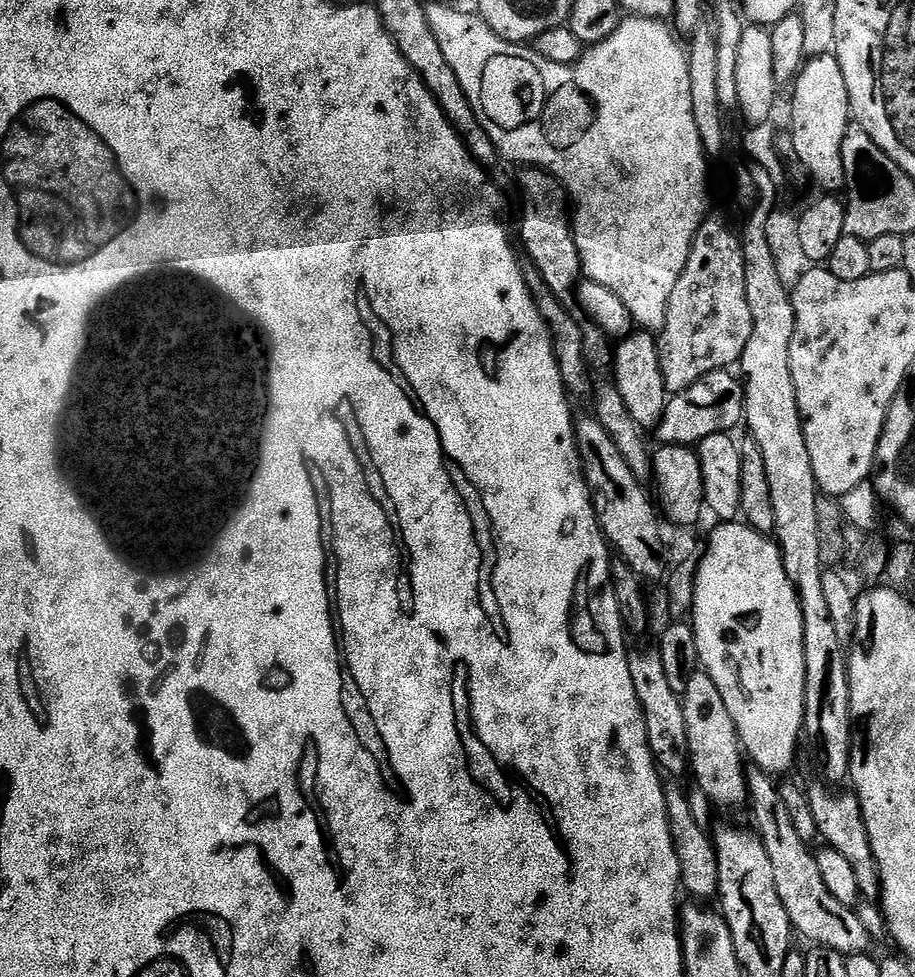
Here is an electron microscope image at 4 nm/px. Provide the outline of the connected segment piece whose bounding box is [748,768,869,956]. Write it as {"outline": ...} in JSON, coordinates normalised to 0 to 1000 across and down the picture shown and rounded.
{"outline":[[[827,786],[817,790],[819,824],[824,831],[827,855],[842,877],[850,917],[859,929],[862,944],[873,957],[875,954],[881,961],[889,962],[889,967],[921,974],[927,979],[948,975],[950,947],[940,942],[932,930],[921,927],[904,910],[891,873],[872,857],[859,823],[855,821],[851,806],[843,798],[838,791]]]}

